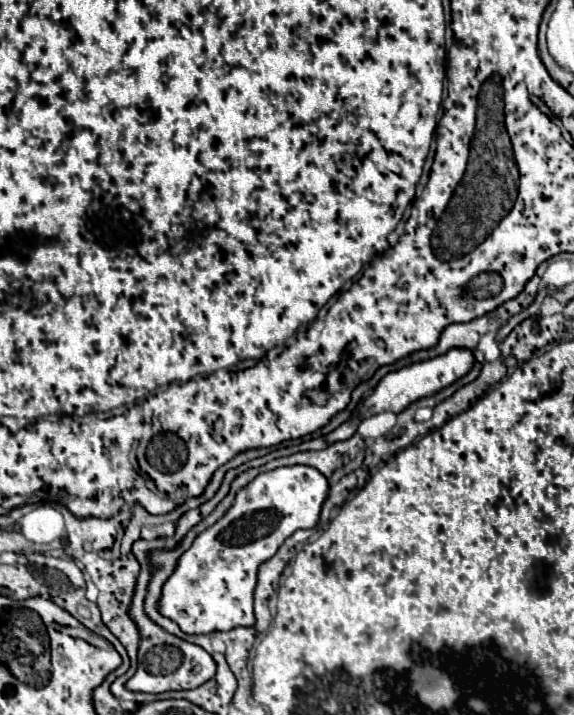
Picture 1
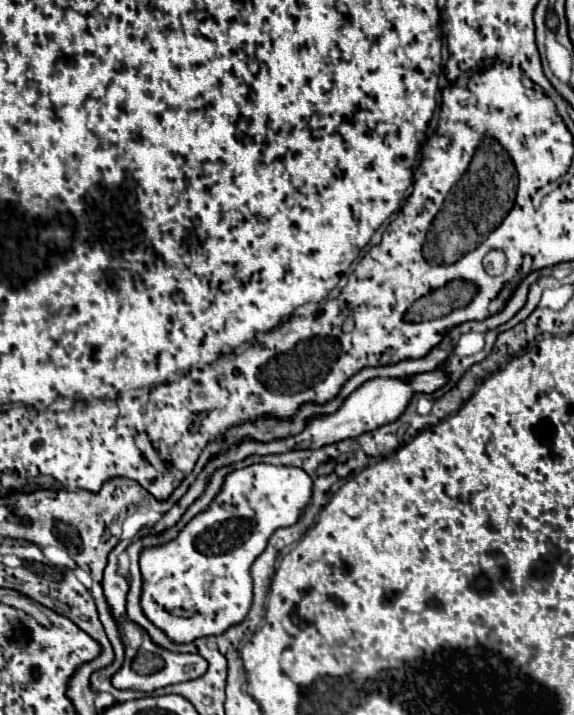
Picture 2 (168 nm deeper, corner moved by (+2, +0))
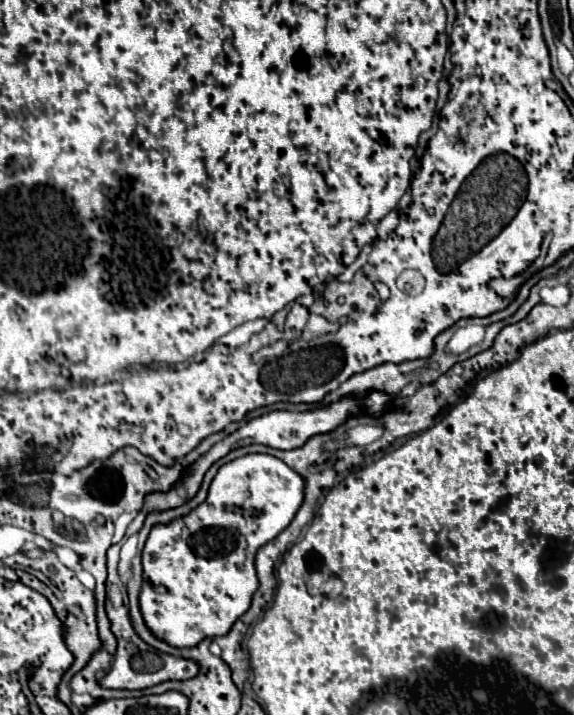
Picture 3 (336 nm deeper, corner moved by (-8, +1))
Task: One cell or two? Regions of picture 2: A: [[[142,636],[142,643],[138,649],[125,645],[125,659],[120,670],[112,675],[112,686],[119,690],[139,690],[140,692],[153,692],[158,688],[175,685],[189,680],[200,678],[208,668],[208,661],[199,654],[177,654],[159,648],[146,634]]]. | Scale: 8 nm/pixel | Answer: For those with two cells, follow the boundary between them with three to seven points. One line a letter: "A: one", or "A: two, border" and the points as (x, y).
A: one

